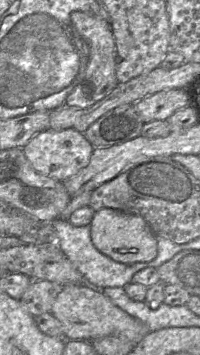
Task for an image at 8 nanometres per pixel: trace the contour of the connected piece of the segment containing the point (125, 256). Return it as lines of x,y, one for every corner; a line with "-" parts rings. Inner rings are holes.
102,208
95,211
90,223
93,245
112,260
124,264
147,262
157,255
157,236
145,219
118,209

